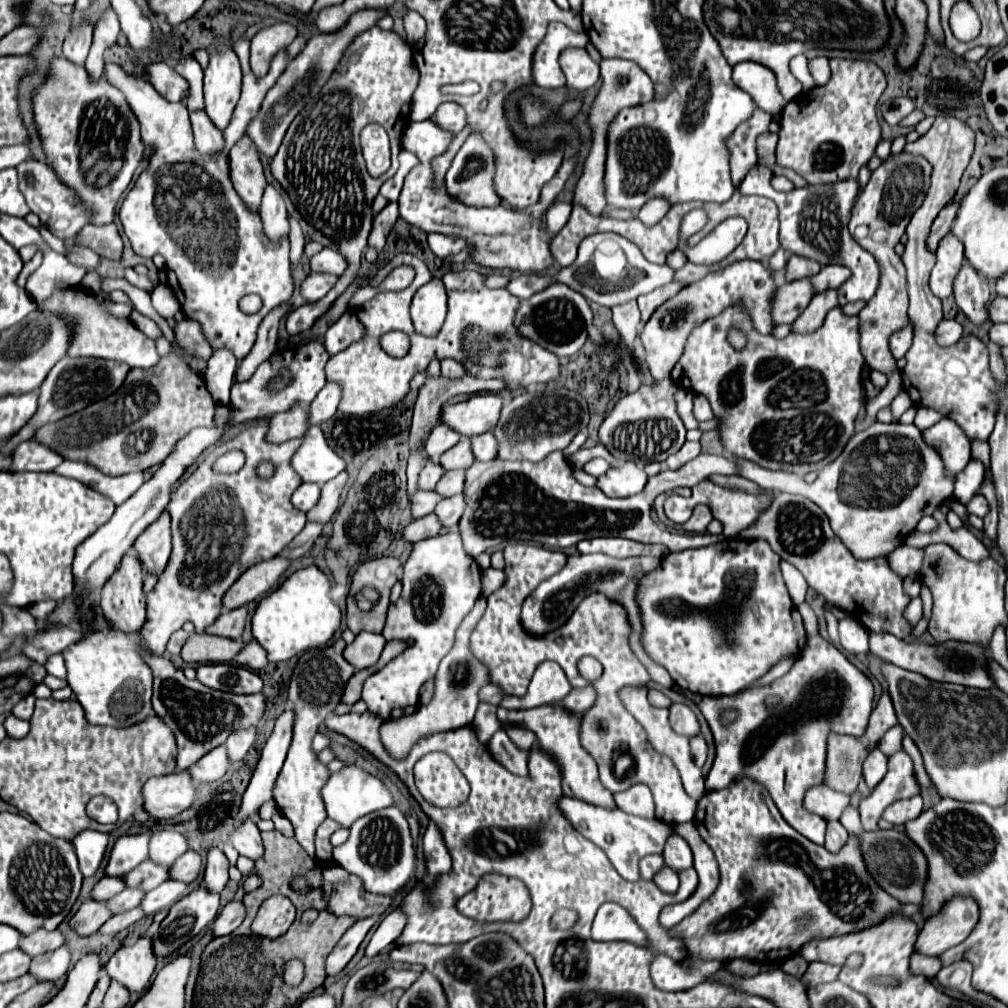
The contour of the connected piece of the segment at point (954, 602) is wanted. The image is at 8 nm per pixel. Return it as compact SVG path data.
M945 543L925 547L925 561L921 581L933 593L933 619L929 623L933 639L961 639L989 645L993 629L997 625L1007 625L1007 613L1003 609L1005 569L995 559L971 563Z

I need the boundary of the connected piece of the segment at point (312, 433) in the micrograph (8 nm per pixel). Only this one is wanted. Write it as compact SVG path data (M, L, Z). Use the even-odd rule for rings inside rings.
M313 425L293 455L291 465L303 477L303 481L323 485L325 481L331 481L335 475L339 475L347 463L327 445L321 427Z

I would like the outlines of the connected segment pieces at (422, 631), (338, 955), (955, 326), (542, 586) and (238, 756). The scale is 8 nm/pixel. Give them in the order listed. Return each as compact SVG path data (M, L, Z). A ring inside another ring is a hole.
M441 533L437 537L413 543L413 551L411 551L407 563L403 565L401 581L403 581L403 593L401 593L399 601L389 607L383 637L409 637L409 639L413 639L413 645L407 651L403 651L399 657L389 661L381 671L373 673L363 685L363 701L367 703L371 713L375 713L383 719L397 719L397 717L411 715L417 711L419 689L423 687L425 681L429 681L435 675L441 659L447 655L447 651L451 651L459 623L473 609L475 601L481 595L481 569L479 569L477 561L465 553L459 533Z
M373 917L361 919L339 939L339 943L333 947L333 951L327 957L327 975L337 975L351 961L351 957L357 953L361 941L365 939L367 931L373 925L375 925Z
M941 321L935 331L939 345L953 345L963 337L963 327L957 321Z
M593 553L593 555L571 555L567 557L565 567L541 581L531 595L525 599L523 609L521 609L521 625L527 633L541 637L547 635L555 629L559 629L567 621L567 593L591 593L591 591L601 591L615 599L617 603L625 605L629 611L627 615L631 617L629 623L639 623L639 605L637 605L637 589L639 583L645 575L657 569L655 557L629 557L629 559L615 559L603 553Z
M255 727L233 731L233 733L229 735L229 739L225 741L229 759L231 759L231 761L241 761L241 759L245 757L245 753L249 751L249 747L253 745L253 741L255 741Z

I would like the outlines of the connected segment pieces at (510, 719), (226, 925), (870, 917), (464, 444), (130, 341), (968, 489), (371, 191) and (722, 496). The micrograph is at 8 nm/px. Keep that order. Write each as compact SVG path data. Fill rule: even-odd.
M545 705L545 707L535 707L535 709L505 709L497 707L497 719L502 724L515 724L531 729L537 737L538 747L543 751L551 753L557 757L557 763L563 769L563 795L575 797L593 805L603 805L603 807L615 807L613 795L601 785L597 777L597 763L591 759L591 755L579 745L579 717L569 715L561 707Z
M231 901L219 913L219 917L215 919L215 923L213 923L211 929L213 929L215 937L221 937L221 935L227 935L227 933L235 931L243 923L243 919L245 919L245 907L243 907L243 903Z
M749 779L735 781L723 791L709 791L699 801L695 827L715 853L721 871L721 883L693 915L671 929L685 937L689 953L697 953L707 959L719 959L723 963L737 957L757 963L779 963L791 955L797 955L813 939L829 939L835 935L865 931L883 923L883 919L901 913L901 903L891 899L891 895L887 895L887 891L883 891L879 883L871 879L867 865L863 863L859 837L849 835L849 841L837 853L803 839L803 835L785 823L763 785L757 785ZM805 913L813 915L815 929L811 925L805 931L797 931L795 919L797 915Z
M463 437L451 451L445 451L439 461L447 471L471 467L471 463L475 461L475 457L471 455L471 437Z
M67 287L67 289L59 291L57 295L49 297L45 303L41 303L39 309L69 313L77 319L75 337L73 337L73 343L69 347L71 357L113 359L113 361L127 363L129 367L141 367L141 369L149 369L159 361L159 353L157 353L153 339L143 335L131 321L121 321L121 319L107 315L107 311L103 307L99 307L83 289Z
M971 459L955 481L955 497L959 503L967 503L977 493L983 475L985 475L985 465L979 463L977 459Z
M373 27L351 43L337 71L325 83L321 93L311 101L311 105L305 105L305 109L287 129L285 139L271 161L271 173L289 193L299 213L313 227L335 239L339 251L349 261L347 271L323 299L305 303L289 313L289 335L307 331L357 275L359 259L367 247L367 237L373 227L373 199L377 197L383 181L393 177L399 167L397 155L401 151L401 135L409 123L409 105L417 83L419 71L415 67L409 43L395 31ZM369 123L385 127L391 139L391 167L383 177L371 177L365 169L361 131Z
M703 481L695 485L691 491L693 501L707 505L713 517L723 523L725 537L735 537L741 531L755 525L757 519L761 517L761 511L767 511L767 507L771 507L775 499L773 495L767 493L753 495L741 489L721 487L711 481Z

